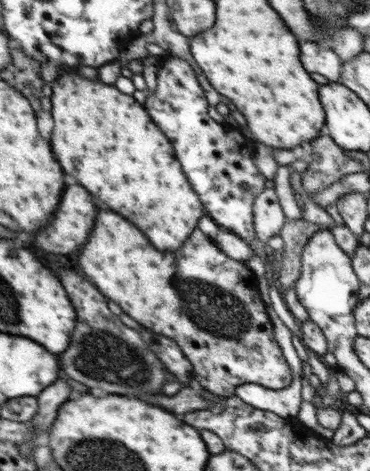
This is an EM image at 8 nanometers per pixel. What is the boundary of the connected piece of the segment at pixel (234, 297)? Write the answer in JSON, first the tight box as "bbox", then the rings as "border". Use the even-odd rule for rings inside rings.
{"bbox":[78,210,292,397],"border":[[[102,210],[98,228],[94,228],[94,236],[90,236],[90,242],[84,246],[78,264],[130,318],[156,334],[171,338],[192,363],[197,385],[206,391],[231,397],[237,386],[249,382],[272,390],[282,390],[292,382],[292,369],[276,342],[267,306],[258,293],[258,276],[246,262],[232,260],[224,254],[215,241],[197,227],[176,251],[162,252],[134,224],[130,226],[126,218]]]}

